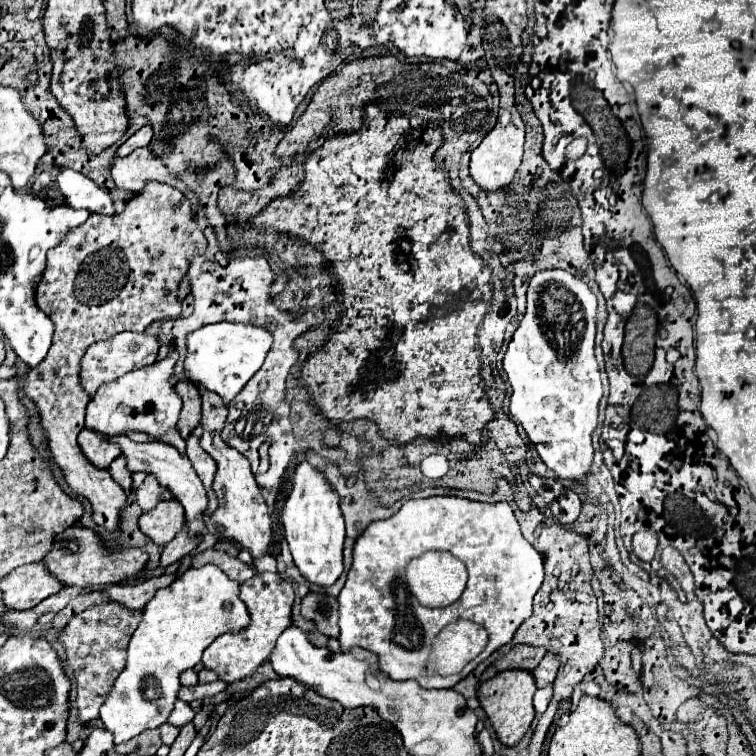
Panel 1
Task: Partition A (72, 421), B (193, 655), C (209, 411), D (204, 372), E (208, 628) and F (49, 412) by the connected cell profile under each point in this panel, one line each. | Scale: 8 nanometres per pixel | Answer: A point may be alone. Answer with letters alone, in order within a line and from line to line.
A F
B E
C
D

